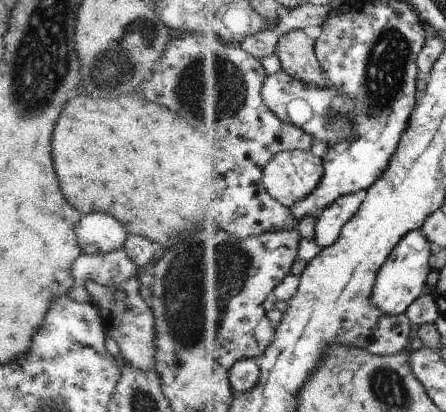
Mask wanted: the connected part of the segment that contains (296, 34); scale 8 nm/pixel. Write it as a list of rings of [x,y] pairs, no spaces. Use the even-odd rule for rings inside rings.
[[[303,29],[291,30],[279,42],[277,56],[283,68],[301,82],[317,86],[329,86],[330,79],[318,55],[318,40],[314,40]]]

